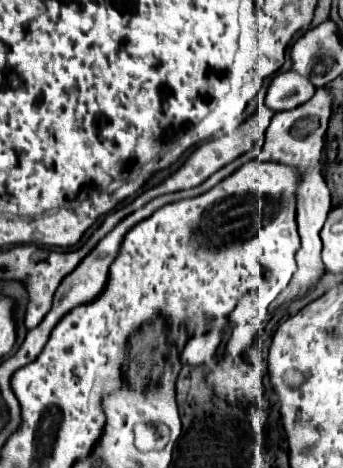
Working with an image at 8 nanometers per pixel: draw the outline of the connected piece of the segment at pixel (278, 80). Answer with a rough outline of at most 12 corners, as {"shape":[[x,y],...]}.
{"shape":[[296,72],[278,74],[266,94],[274,112],[308,102],[316,88]]}

